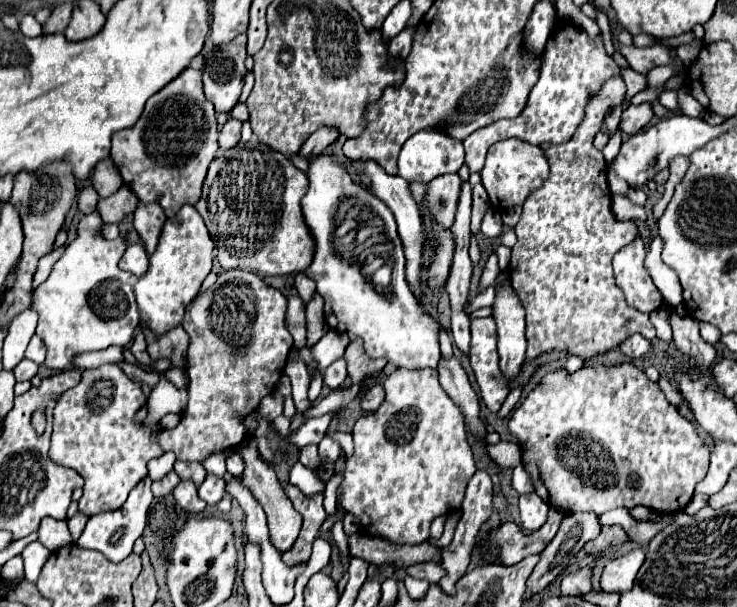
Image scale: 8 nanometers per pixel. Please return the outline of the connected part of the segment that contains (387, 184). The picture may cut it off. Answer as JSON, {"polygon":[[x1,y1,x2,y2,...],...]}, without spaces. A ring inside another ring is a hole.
{"polygon":[[365,161,365,163,351,163,355,167,355,171,363,169,369,179,373,181,373,193,383,199,385,205,389,205,389,209,393,211,395,215,395,221,397,221,397,229,399,229,399,237,403,241,403,249,405,249,405,277,407,277,407,283,413,291,413,295,417,297,417,301,421,301,423,297,423,291,421,291,421,267,423,267,423,245,425,245,425,235,423,235,423,229,421,229,421,217,419,217,419,207,417,207,417,201,413,199,411,191,409,191,409,183,405,179,401,179,399,175,387,175,377,163,373,161]]}

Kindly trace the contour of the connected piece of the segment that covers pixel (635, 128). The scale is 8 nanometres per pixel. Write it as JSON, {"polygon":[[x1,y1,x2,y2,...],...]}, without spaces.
{"polygon":[[643,103,643,105,629,105,623,115,621,115,621,123,619,123,619,129,627,135,631,133,639,133,639,129,643,125,647,125,647,121,651,121,653,117,653,111,651,111,651,105,649,103]]}

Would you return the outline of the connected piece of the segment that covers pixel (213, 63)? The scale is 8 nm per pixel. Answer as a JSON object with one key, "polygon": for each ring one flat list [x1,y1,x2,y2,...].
{"polygon":[[237,35,233,41,225,45,215,45,209,53,203,57,203,91,205,97,215,105,215,111,231,111,241,95,243,77,245,77,245,43,247,35]]}

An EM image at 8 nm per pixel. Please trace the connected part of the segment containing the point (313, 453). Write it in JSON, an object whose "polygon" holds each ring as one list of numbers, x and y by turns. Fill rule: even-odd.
{"polygon":[[307,445,301,449,301,455,299,455,299,463,303,463,307,469,315,469,321,465,321,459,319,459,319,453,317,453,317,445]]}

